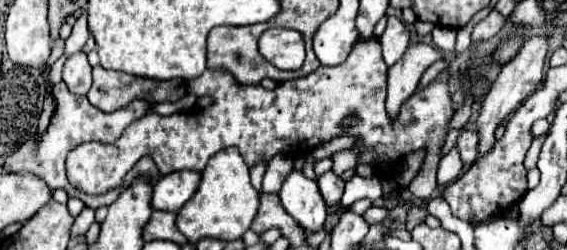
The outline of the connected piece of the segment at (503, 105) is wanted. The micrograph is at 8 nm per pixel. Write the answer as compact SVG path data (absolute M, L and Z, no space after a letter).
M544 35L528 39L522 45L520 53L508 65L504 65L504 69L498 73L498 77L492 83L490 91L482 99L482 109L480 109L480 115L476 119L476 127L478 127L476 129L478 131L478 157L484 157L484 155L488 155L492 151L492 147L496 143L496 137L494 137L496 127L506 119L506 115L516 111L518 105L540 87L540 83L544 79L544 61L546 61L548 47L550 47L550 39L544 37Z

